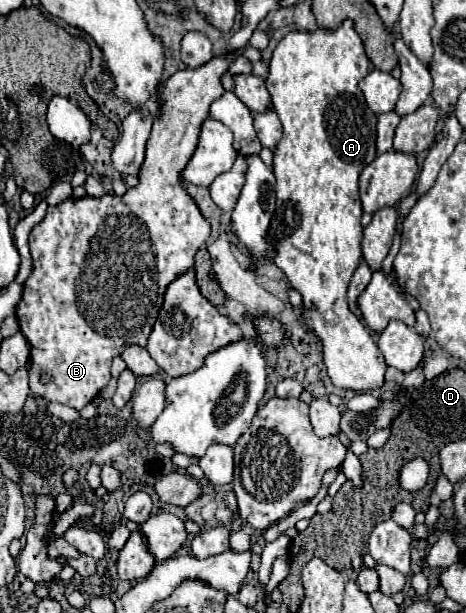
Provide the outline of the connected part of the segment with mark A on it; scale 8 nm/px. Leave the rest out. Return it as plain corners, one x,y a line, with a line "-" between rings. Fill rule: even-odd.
344,21
336,31
318,29
314,33
288,33
276,45
266,89
284,125
284,135
274,149
276,211
268,227
268,243
276,247
272,261
286,275
288,287
302,295
302,321
322,341
322,359
328,377
336,387
352,391
378,389
384,383
384,355
372,341
360,319
348,309
348,283
362,259
362,203
358,197
358,177
376,157
376,115
368,109
358,81
370,73
370,59
352,21

